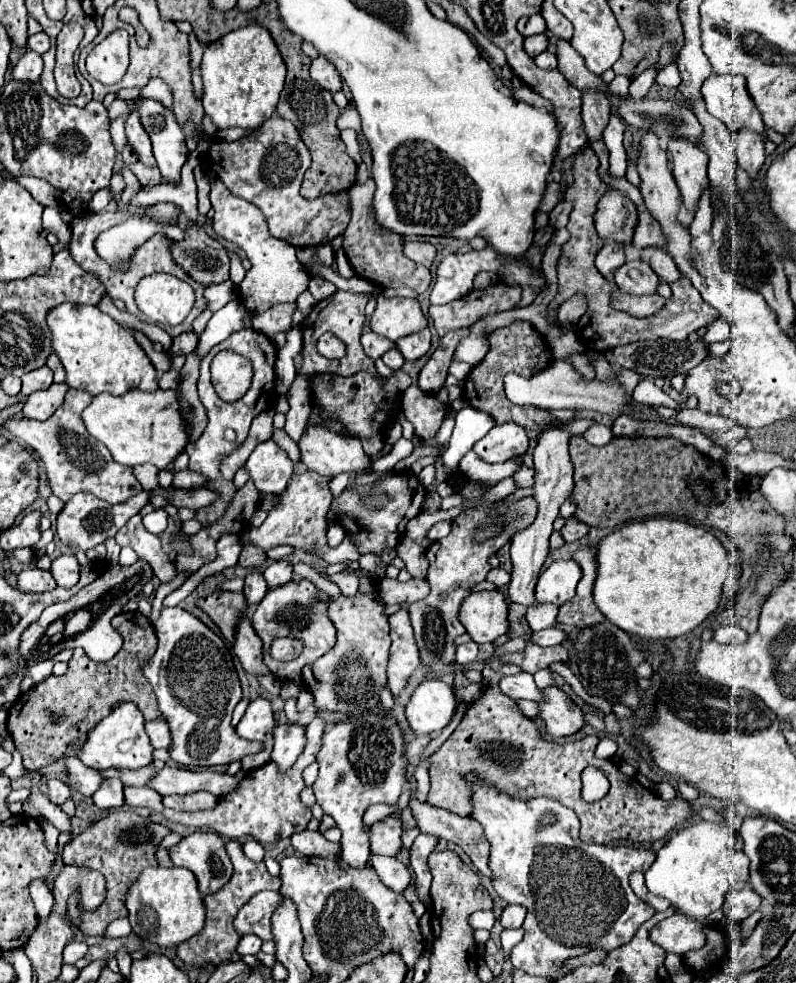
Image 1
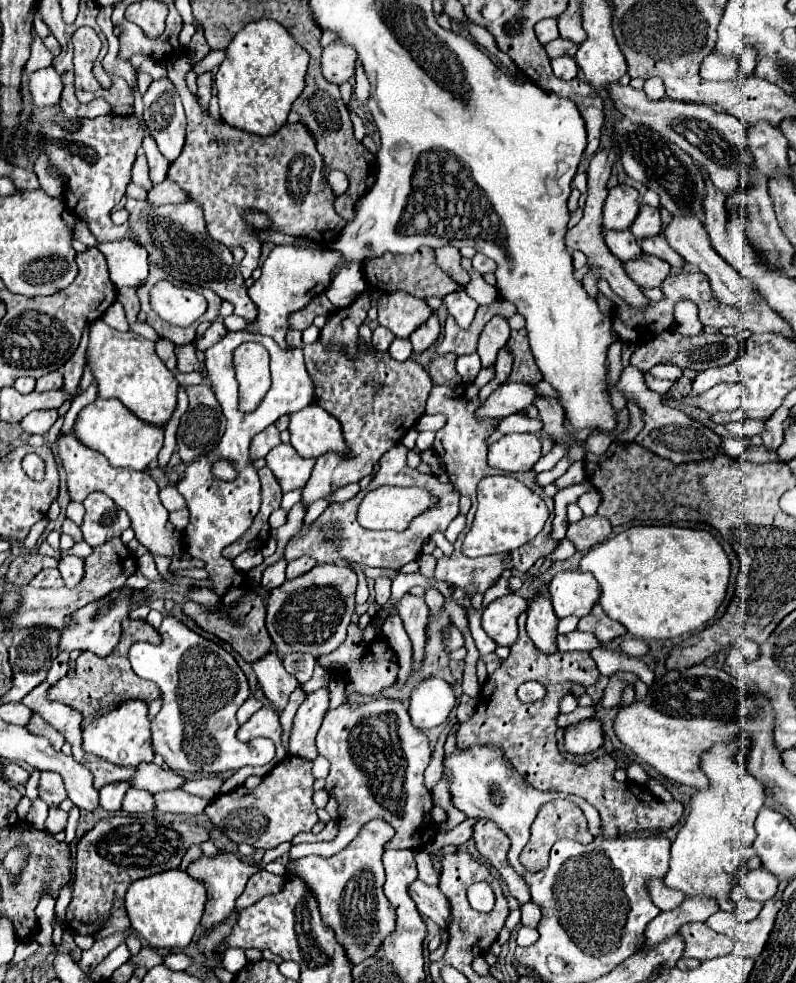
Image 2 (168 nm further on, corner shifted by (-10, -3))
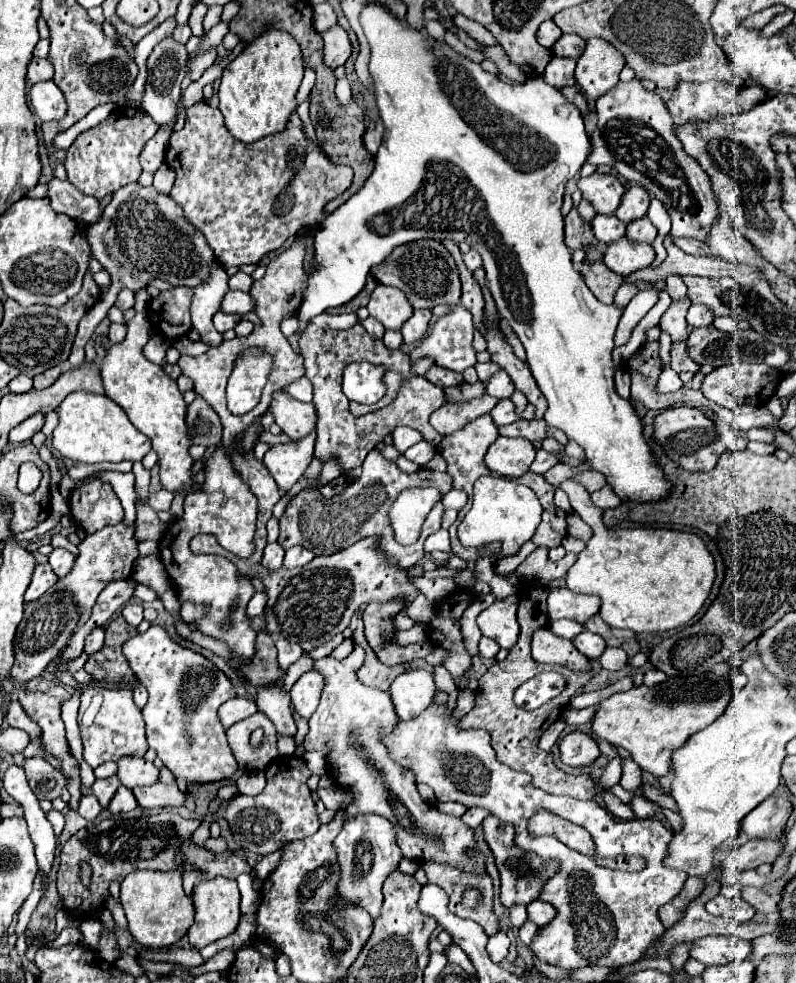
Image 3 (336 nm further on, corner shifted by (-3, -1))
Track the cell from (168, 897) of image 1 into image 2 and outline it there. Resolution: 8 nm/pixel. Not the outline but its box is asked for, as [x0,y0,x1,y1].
[126,870,207,948]

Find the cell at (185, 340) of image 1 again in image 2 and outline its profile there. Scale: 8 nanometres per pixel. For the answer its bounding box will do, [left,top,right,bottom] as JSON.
[196,320,228,350]

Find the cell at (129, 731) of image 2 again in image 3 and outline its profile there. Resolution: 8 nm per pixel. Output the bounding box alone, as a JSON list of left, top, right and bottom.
[79,688,145,768]

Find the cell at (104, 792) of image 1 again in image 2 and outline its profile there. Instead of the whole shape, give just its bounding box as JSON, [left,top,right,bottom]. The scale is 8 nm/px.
[100,782,130,812]

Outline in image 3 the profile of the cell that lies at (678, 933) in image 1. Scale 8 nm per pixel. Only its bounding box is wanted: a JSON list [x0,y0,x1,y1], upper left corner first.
[689,936,751,966]

